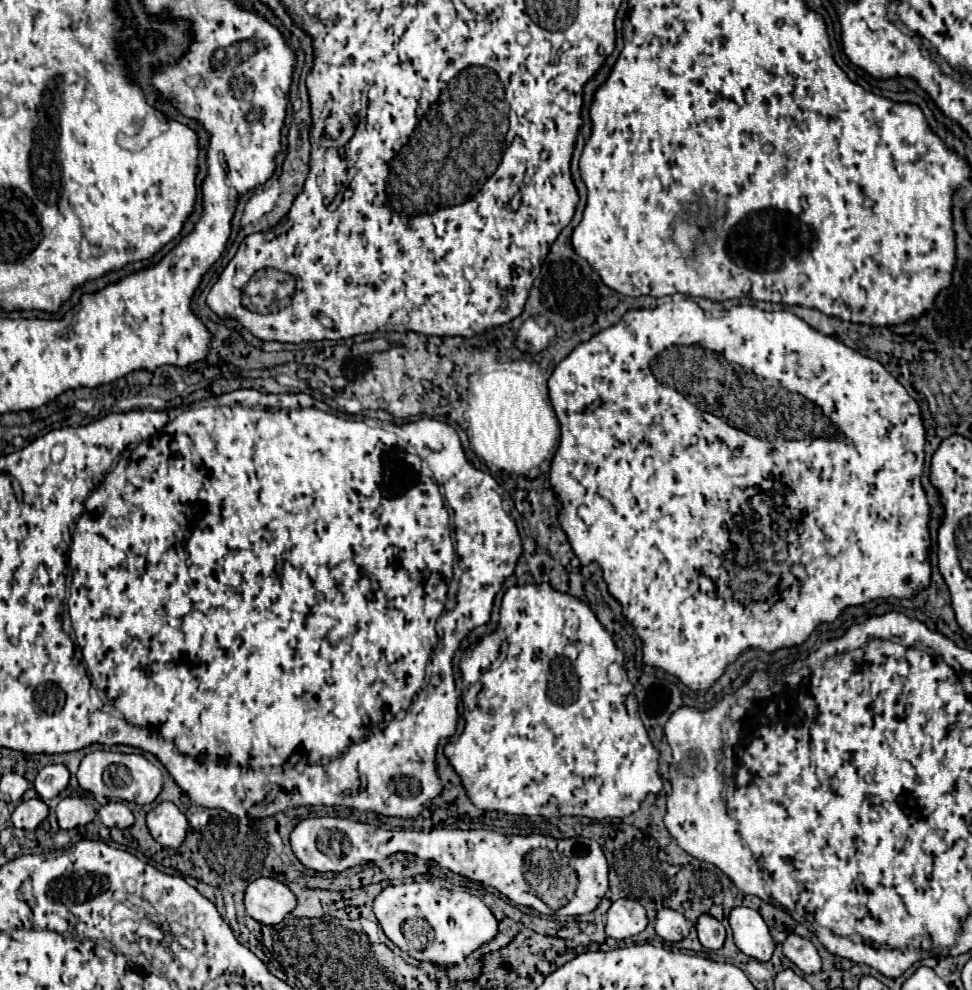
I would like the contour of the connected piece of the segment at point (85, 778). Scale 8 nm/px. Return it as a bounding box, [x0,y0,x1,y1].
[76,750,162,804]

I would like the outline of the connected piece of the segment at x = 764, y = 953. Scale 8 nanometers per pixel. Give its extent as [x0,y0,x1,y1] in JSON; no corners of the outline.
[730,906,774,962]

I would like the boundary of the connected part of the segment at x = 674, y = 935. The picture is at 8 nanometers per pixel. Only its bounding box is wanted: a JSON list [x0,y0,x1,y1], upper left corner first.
[654,908,690,942]

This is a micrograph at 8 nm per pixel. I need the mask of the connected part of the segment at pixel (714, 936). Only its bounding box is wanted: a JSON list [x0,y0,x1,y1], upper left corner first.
[696,914,726,950]

